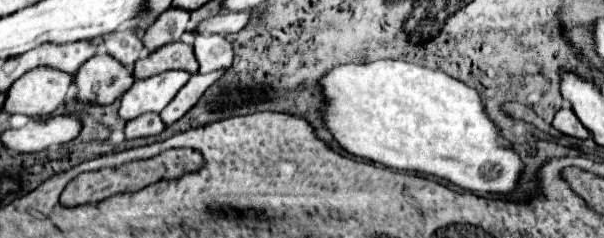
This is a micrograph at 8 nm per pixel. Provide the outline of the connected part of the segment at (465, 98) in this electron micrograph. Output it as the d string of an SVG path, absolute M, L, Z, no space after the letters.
M380 59L370 63L342 63L328 71L324 77L320 77L318 83L322 89L322 103L318 107L322 115L322 125L330 131L334 141L350 155L398 171L434 175L476 195L508 195L514 191L518 173L524 165L514 151L498 143L500 131L488 119L476 89L468 87L466 83L448 77L442 71L394 59Z

